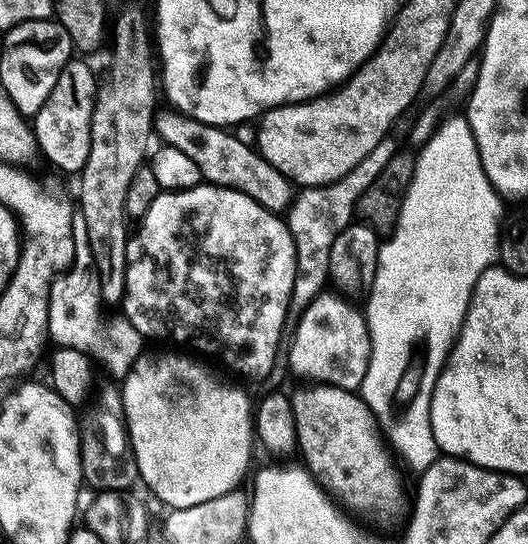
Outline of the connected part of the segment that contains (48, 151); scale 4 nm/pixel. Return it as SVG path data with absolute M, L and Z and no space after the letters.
M70 58L65 63L63 70L59 70L59 78L55 78L55 86L51 86L51 94L47 94L43 106L31 120L40 155L45 155L59 171L73 174L80 173L91 150L91 122L99 83L85 60L88 59Z

